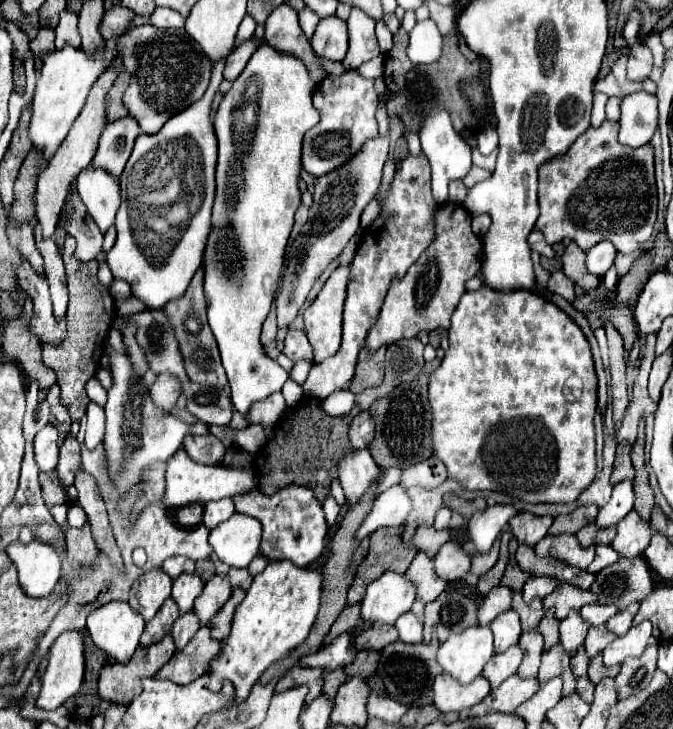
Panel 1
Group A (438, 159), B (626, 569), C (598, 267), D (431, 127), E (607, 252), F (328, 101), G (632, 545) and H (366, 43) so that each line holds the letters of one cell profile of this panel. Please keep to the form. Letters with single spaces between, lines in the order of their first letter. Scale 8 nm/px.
A D
B
C E
F
G
H

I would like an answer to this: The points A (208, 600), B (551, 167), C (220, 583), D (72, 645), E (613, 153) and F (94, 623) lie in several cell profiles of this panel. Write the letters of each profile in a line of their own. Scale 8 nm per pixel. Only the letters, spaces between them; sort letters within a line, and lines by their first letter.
A C
B E
D
F

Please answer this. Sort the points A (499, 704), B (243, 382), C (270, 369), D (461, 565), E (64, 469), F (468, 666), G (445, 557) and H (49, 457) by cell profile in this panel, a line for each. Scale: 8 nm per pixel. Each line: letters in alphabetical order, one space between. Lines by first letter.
A
B C
D G
E
F
H

